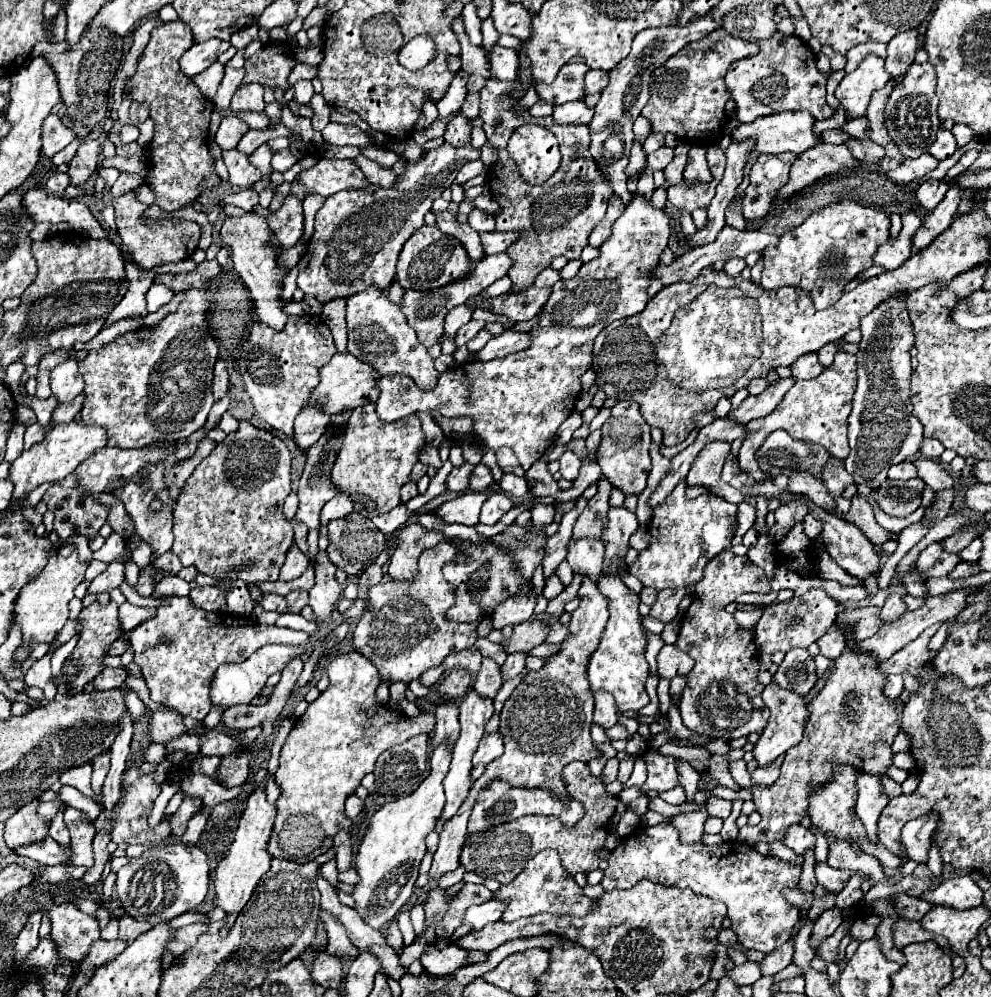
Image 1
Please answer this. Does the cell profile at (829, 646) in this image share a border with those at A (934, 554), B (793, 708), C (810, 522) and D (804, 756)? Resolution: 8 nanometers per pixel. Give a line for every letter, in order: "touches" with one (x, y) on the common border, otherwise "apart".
A: apart
B: apart
C: apart
D: touches (840, 655)

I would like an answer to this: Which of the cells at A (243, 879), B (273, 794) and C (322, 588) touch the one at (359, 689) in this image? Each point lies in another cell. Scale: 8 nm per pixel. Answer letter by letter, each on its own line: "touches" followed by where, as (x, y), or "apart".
A: touches (271, 832)
B: touches (280, 786)
C: apart

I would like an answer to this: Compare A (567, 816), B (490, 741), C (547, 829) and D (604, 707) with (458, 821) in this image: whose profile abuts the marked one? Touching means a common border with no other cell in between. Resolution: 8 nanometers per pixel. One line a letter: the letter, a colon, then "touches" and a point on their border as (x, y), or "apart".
A: touches (514, 786)
B: touches (503, 750)
C: touches (564, 777)
D: touches (593, 708)

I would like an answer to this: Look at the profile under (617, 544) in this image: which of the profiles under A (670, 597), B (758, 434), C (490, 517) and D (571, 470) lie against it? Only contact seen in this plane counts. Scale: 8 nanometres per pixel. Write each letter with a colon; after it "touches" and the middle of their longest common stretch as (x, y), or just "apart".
A: apart
B: apart
C: apart
D: apart

